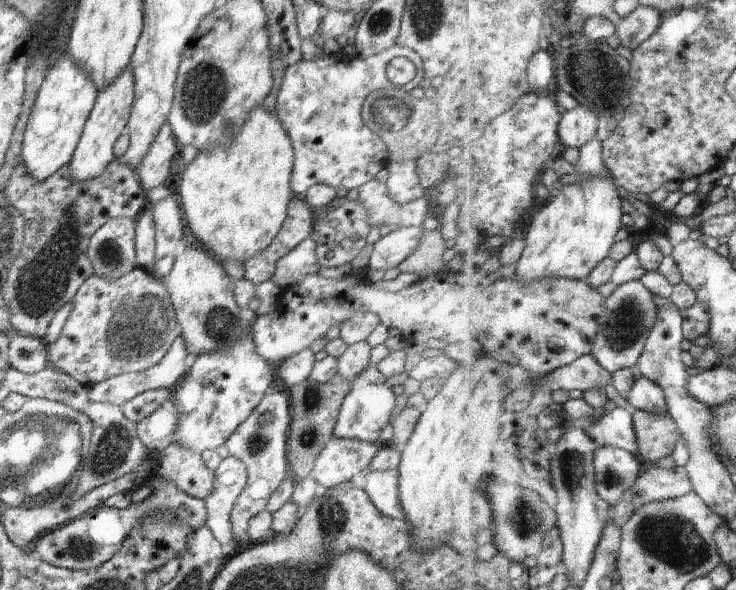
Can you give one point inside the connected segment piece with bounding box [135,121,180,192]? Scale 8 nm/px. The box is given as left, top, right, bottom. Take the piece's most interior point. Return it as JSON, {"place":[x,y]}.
{"place":[153,172]}

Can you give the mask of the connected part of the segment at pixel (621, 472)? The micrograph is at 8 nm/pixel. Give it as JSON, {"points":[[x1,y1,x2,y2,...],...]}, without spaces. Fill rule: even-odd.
{"points":[[620,447,597,450,597,487,612,508,622,501,645,469,645,464,633,452]]}

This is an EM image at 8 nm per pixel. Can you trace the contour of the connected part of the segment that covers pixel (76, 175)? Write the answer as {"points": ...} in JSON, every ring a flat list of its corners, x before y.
{"points":[[128,66,110,86,97,93,95,105,85,122,78,146,68,165,74,183,92,181,100,177,103,170,115,160,113,148,122,130,127,126,134,100,134,87,134,77,131,67]]}

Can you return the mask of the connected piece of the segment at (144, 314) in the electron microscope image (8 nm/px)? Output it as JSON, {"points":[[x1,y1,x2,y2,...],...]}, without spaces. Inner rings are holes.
{"points":[[138,266,112,284,93,274,75,294,58,340,47,346,47,359,50,366,73,376,88,388,124,373,144,372,156,366,166,356,179,332,169,292,148,271]]}

